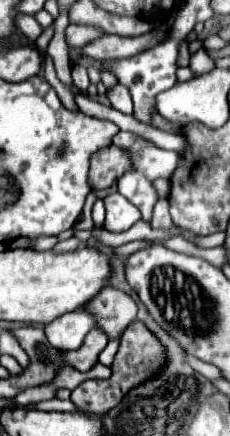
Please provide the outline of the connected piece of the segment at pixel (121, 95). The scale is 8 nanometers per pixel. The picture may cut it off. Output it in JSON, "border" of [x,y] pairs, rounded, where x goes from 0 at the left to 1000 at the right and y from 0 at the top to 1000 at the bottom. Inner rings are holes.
{"border":[[[500,195],[491,209],[465,213],[465,222],[474,222],[483,241],[491,241],[509,255],[526,255],[526,259],[543,259],[543,264],[570,264],[570,259],[578,259],[570,218],[552,213],[552,204],[535,204],[535,195]]]}

